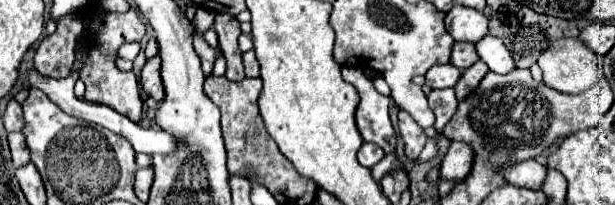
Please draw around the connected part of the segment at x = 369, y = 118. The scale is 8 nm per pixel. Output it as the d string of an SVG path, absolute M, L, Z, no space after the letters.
M343 66L343 78L353 84L359 92L359 106L355 112L357 128L365 142L379 144L387 154L395 148L395 128L389 116L389 96L379 94L373 88L373 82L365 76L363 68Z

